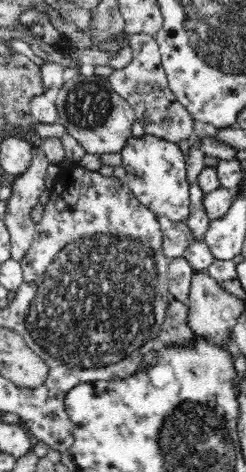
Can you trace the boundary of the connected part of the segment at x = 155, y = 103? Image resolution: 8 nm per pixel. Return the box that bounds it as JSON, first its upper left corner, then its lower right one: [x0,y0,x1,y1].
[105,35,194,143]

